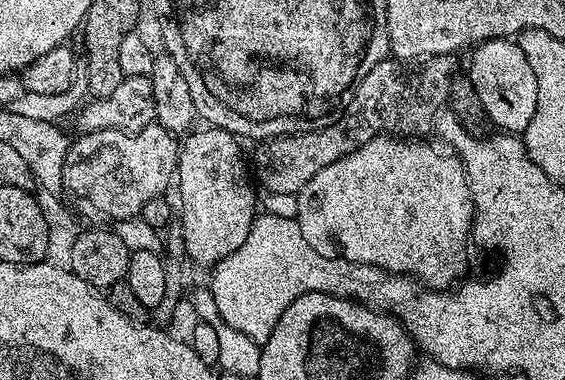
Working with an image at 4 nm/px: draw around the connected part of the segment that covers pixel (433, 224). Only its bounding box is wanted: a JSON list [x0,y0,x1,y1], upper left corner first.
[296,134,474,289]

